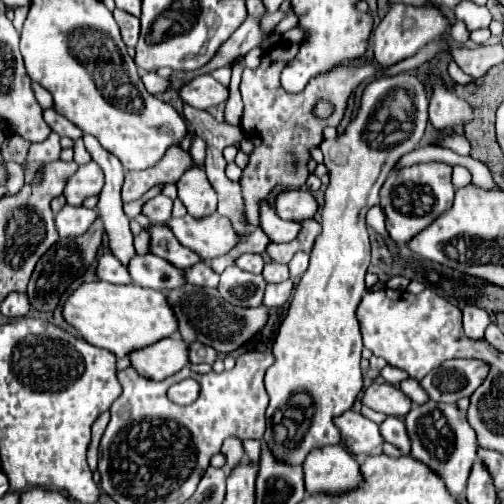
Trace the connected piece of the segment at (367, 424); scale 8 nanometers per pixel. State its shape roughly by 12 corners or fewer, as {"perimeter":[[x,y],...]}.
{"perimeter":[[348,410],[334,422],[352,454],[370,456],[384,444],[378,426]]}

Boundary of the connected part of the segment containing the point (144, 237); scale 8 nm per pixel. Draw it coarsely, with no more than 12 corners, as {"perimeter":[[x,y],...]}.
{"perimeter":[[142,230],[134,238],[138,254],[150,254],[150,234]]}

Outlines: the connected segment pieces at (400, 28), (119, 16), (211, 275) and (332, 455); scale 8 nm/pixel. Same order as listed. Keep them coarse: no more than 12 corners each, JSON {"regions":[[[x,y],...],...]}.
{"regions":[[[394,4],[374,30],[374,62],[390,68],[448,30],[430,8]],[[114,10],[122,40],[134,48],[140,36],[140,20],[128,12]],[[206,262],[186,268],[188,284],[212,288],[220,276]],[[340,444],[304,462],[308,494],[340,496],[364,480]]]}

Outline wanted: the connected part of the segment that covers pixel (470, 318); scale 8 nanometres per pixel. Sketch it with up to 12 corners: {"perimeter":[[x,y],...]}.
{"perimeter":[[478,306],[464,308],[464,334],[484,340],[490,316]]}

